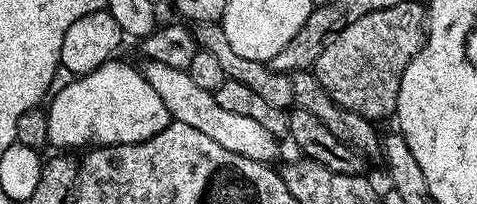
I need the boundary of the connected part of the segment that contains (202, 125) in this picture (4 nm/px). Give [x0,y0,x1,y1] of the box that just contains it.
[143,60,278,162]

